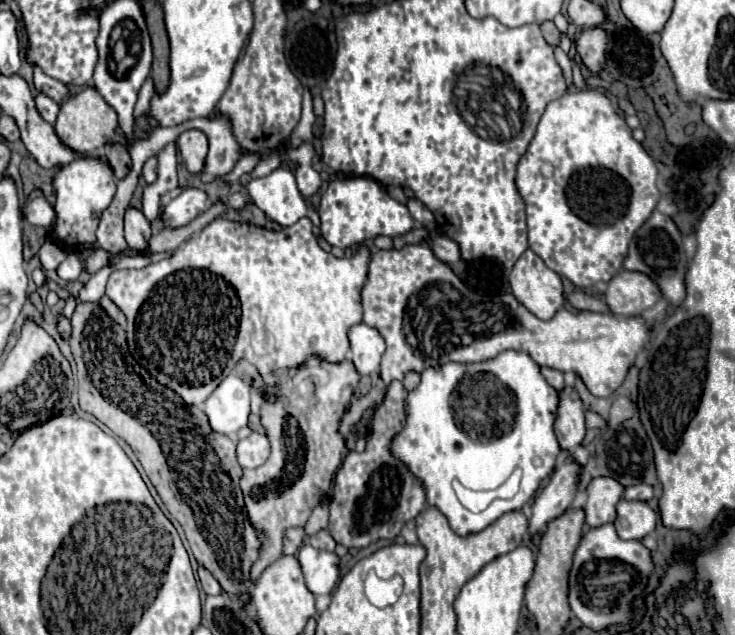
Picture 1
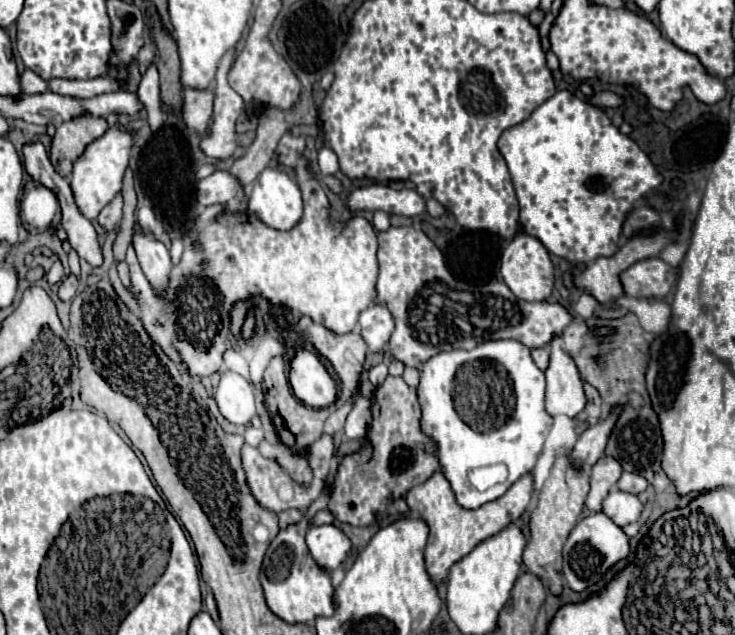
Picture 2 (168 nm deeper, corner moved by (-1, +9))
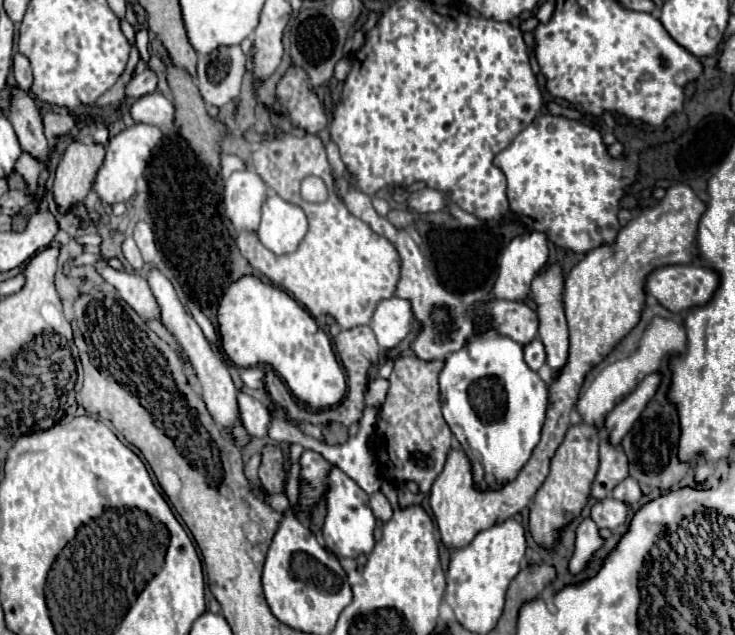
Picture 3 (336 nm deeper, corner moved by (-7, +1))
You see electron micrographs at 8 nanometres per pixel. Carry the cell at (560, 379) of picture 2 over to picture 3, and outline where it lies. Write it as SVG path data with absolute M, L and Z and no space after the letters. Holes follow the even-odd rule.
M551 266L545 272L541 272L539 276L535 276L535 280L531 282L531 290L533 290L531 298L535 300L537 314L539 314L539 338L547 352L547 366L551 370L551 378L555 380L563 372L567 358L569 358L569 330L567 330L567 320L565 320L565 312L563 312L563 304L561 304L561 290L563 290L561 268Z

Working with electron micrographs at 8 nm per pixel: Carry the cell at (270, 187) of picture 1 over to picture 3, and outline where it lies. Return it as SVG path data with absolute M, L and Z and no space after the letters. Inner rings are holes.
M271 192L261 210L257 234L271 252L293 252L307 234L307 216L301 206L295 206Z

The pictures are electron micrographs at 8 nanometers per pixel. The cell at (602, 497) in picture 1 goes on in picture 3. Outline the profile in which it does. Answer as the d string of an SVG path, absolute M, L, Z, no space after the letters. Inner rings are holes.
M605 438L601 440L601 448L599 448L599 472L595 476L593 488L591 488L591 496L595 500L603 500L607 496L611 496L613 488L623 482L629 476L627 470L627 456L623 454L623 450L613 448Z

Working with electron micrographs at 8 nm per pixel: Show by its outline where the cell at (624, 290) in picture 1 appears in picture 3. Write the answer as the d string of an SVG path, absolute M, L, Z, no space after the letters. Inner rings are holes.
M677 264L677 266L661 266L661 268L653 270L647 276L645 292L649 296L655 296L663 308L667 308L675 314L681 314L693 306L705 304L711 298L711 294L715 292L717 284L719 284L719 278L713 270L707 270L705 266L695 266L695 264Z

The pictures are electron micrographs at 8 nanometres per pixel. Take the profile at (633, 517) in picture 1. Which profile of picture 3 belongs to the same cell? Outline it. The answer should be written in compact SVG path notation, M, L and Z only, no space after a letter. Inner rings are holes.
M605 498L605 500L599 500L593 508L591 508L591 518L595 520L595 524L599 528L619 528L627 522L627 516L629 516L629 506L625 502L619 502L615 498Z

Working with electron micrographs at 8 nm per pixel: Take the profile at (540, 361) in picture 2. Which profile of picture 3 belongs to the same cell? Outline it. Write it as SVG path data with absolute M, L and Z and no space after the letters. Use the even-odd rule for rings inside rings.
M539 338L525 346L525 362L531 370L539 370L545 364L545 360L547 360L547 354L545 354L543 342L539 342Z

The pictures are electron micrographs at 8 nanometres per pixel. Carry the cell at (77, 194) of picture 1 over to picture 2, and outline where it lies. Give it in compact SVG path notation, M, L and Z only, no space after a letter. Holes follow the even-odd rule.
M113 126L101 138L97 138L93 144L89 144L87 150L73 164L71 190L75 194L77 206L81 208L81 212L89 220L95 220L97 214L101 212L101 208L121 192L123 174L127 170L127 162L129 162L129 154L131 154L133 144L135 144L133 130L123 130L123 128Z

